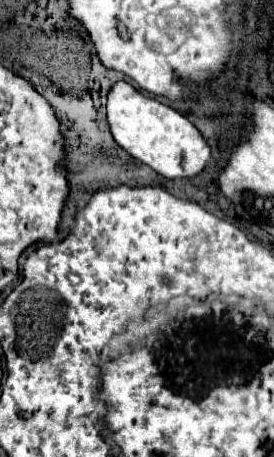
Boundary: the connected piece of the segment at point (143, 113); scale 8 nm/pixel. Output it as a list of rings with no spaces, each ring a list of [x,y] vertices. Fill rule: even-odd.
[[[119,81],[109,91],[107,121],[115,141],[135,159],[155,169],[167,179],[193,179],[211,159],[211,147],[199,133],[199,129],[169,105],[143,95],[133,85]]]

